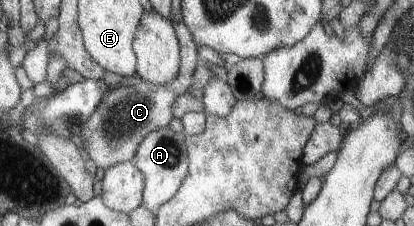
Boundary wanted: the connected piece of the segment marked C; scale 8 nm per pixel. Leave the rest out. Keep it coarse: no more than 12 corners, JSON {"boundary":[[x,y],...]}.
{"boundary":[[182,20],[179,74],[110,88],[84,119],[84,157],[102,170],[133,160],[200,61]]}

